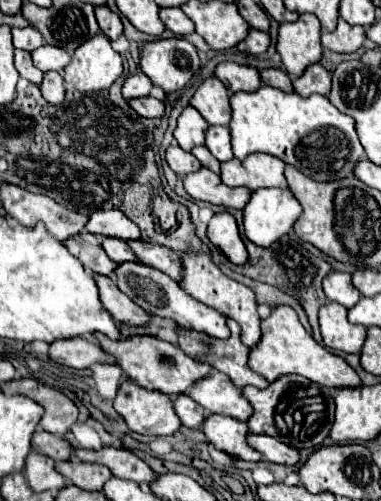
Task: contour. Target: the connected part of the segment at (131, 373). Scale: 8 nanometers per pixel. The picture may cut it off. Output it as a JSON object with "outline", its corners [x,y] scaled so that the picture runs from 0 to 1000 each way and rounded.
{"outline":[[[249,667],[260,675],[265,695],[307,715],[312,735],[365,770],[381,770],[386,778],[412,778],[428,782],[438,790],[470,790],[470,786],[491,786],[496,774],[517,762],[549,750],[549,743],[559,739],[549,727],[538,723],[517,723],[501,711],[491,711],[470,691],[454,691],[433,679],[402,675],[402,671],[349,671],[339,679],[291,679],[281,671]]]}

